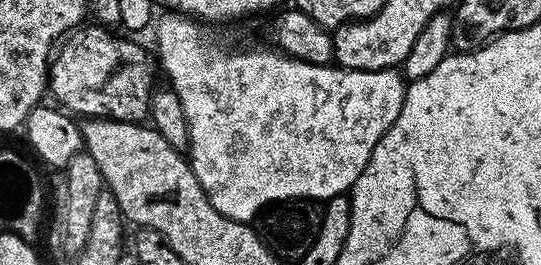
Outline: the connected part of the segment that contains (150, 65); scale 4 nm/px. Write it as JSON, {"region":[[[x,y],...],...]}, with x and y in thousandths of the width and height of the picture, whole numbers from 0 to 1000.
{"region":[[[163,102],[135,106],[102,185],[89,260],[87,343],[113,411],[148,445],[264,457],[275,434],[281,351],[292,317],[292,242],[283,200],[279,211],[244,151],[205,136],[205,117],[190,102]]]}

